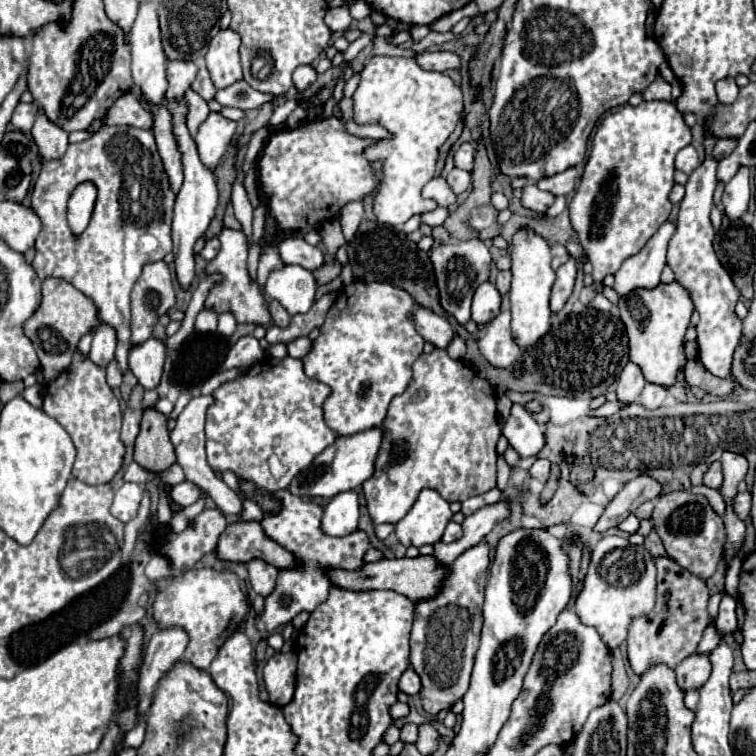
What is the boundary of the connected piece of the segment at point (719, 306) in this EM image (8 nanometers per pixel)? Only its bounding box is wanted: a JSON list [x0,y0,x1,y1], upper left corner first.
[668,128,742,378]

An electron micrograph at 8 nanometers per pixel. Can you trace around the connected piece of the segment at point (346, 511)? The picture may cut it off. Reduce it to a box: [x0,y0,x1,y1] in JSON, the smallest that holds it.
[322,492,358,536]

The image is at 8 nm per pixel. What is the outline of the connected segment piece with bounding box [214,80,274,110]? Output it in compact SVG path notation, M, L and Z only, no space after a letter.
M244 80L236 82L236 86L230 86L228 90L218 90L214 94L214 100L220 102L222 106L234 106L240 110L250 110L250 108L258 108L266 102L270 102L274 96L262 94L254 88L250 88Z

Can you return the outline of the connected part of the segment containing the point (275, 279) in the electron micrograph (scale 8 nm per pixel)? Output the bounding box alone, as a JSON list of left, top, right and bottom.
[266,266,316,316]

